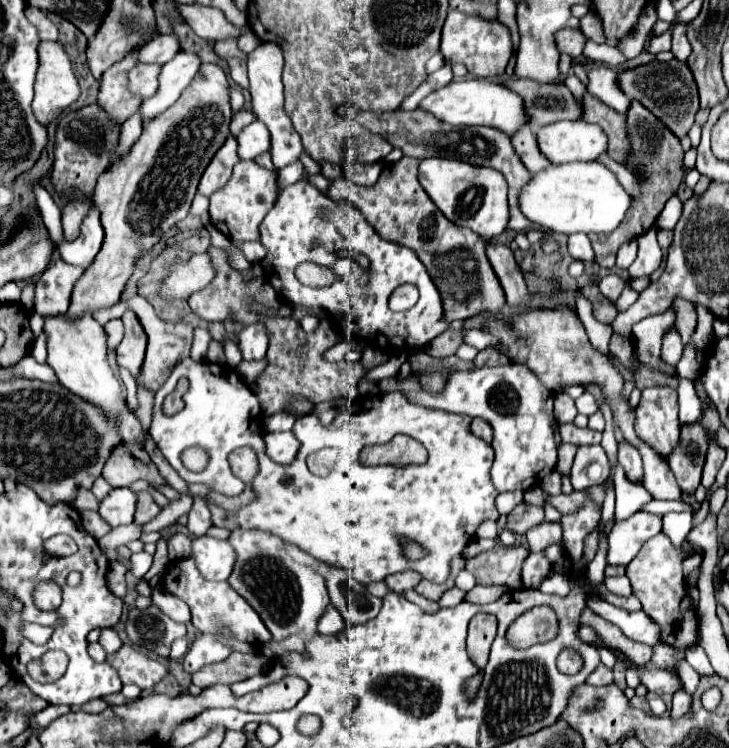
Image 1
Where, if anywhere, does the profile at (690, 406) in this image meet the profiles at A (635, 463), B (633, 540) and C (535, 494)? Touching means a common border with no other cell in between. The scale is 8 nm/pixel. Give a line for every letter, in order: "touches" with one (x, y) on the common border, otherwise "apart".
A: apart
B: apart
C: apart

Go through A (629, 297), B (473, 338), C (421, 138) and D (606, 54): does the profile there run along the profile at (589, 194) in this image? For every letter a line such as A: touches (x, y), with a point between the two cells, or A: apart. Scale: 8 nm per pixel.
A: apart
B: apart
C: touches (518, 203)
D: apart

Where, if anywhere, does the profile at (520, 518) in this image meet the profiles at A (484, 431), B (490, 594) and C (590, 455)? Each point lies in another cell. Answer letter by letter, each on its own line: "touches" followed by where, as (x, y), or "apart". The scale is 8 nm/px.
A: apart
B: apart
C: apart

